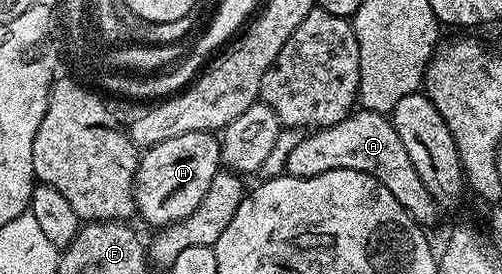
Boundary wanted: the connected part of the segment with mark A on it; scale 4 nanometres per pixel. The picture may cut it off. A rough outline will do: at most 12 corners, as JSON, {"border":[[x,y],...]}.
{"border":[[387,115],[304,134],[286,174],[371,175],[428,225],[441,211]]}

